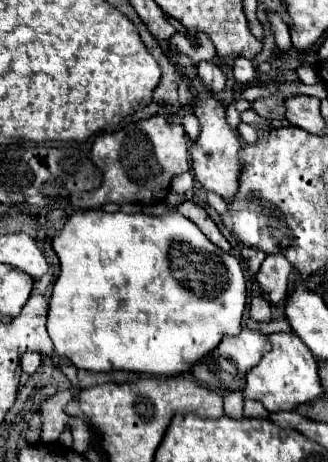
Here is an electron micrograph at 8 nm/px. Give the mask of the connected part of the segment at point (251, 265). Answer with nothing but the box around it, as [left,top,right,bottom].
[242,247,266,279]

